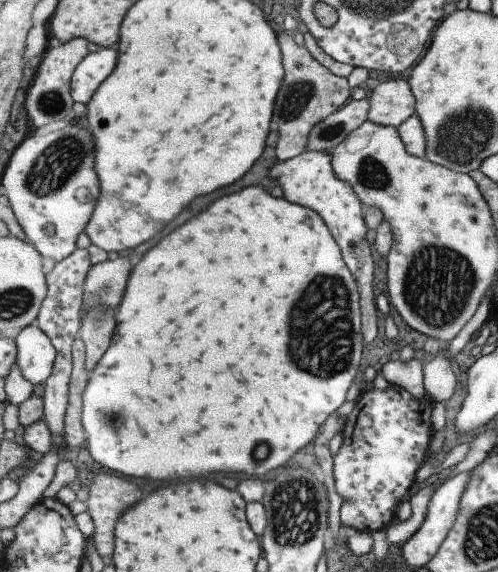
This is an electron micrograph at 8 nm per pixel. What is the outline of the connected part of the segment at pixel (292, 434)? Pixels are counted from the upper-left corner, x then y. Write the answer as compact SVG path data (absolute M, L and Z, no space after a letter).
M260 185L224 195L222 199L214 201L208 211L174 229L170 237L164 237L144 255L136 271L132 271L128 295L124 297L124 303L116 315L118 329L114 331L112 347L92 371L91 381L84 392L83 417L90 453L98 463L112 471L140 479L148 477L154 481L200 479L208 473L246 473L250 477L264 477L276 467L286 465L300 449L315 441L327 419L348 402L348 391L354 377L360 376L358 367L363 361L365 346L360 299L356 279L344 259L340 244L317 211L292 203L284 196L274 197Z

